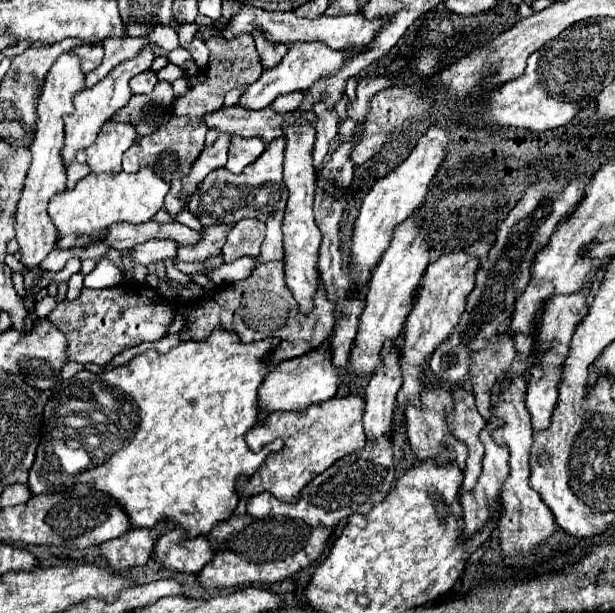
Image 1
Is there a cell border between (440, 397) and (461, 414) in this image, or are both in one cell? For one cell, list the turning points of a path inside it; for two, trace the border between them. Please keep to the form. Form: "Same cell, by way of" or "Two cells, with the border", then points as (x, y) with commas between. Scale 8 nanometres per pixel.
Two cells, with the border (452, 393), (452, 409), (448, 411), (446, 417), (451, 432), (467, 445), (468, 456), (464, 469)

